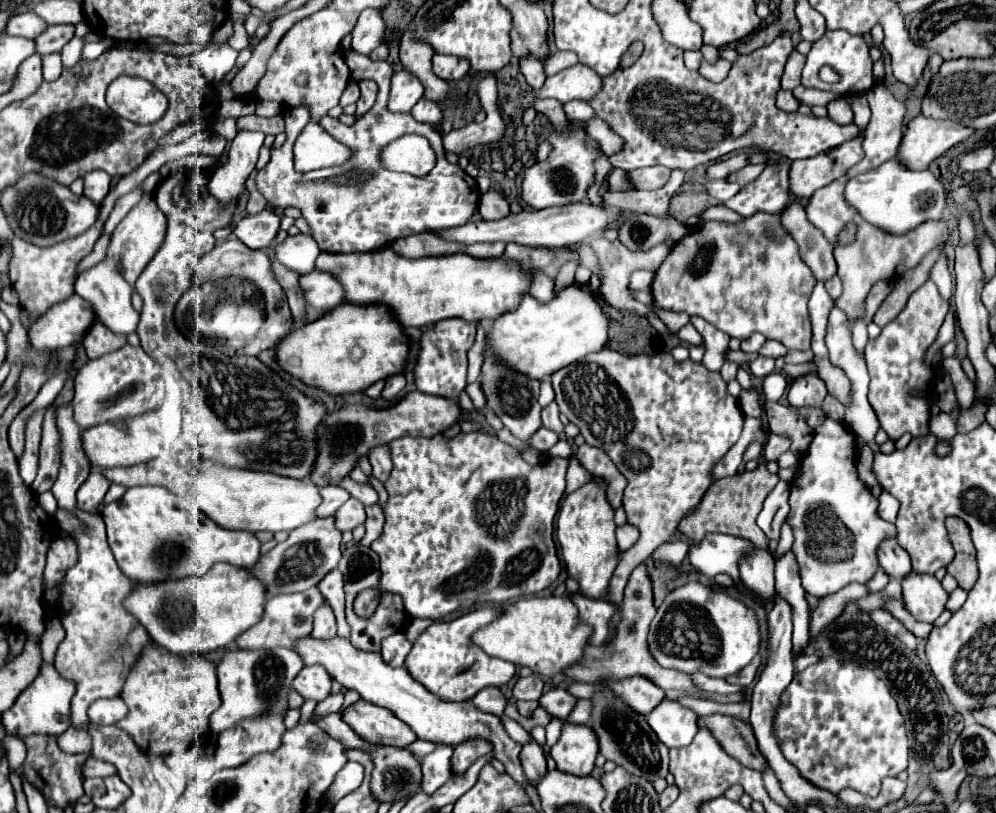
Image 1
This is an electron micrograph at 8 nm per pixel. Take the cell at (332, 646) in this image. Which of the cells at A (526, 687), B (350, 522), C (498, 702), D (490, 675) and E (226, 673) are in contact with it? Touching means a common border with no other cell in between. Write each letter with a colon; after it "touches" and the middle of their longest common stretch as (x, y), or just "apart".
A: apart
B: apart
C: touches (484, 711)
D: touches (432, 691)
E: touches (299, 655)

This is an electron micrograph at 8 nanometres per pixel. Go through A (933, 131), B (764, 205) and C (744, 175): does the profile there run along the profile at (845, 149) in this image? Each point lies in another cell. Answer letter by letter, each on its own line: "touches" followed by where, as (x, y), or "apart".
A: apart
B: touches (788, 180)
C: apart

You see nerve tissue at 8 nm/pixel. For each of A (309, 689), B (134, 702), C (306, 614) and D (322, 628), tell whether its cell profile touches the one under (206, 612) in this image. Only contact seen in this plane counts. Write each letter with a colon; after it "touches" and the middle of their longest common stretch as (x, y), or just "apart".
A: apart
B: touches (176, 653)
C: touches (254, 624)
D: apart

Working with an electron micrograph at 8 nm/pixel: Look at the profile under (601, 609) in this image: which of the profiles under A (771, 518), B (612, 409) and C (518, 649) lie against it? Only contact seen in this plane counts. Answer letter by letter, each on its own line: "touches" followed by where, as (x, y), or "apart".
A: apart
B: touches (611, 602)
C: touches (582, 620)

